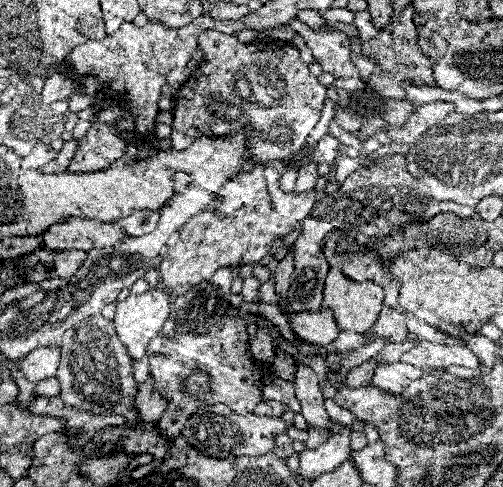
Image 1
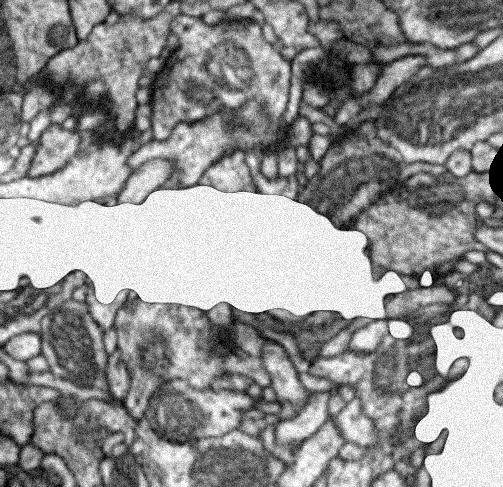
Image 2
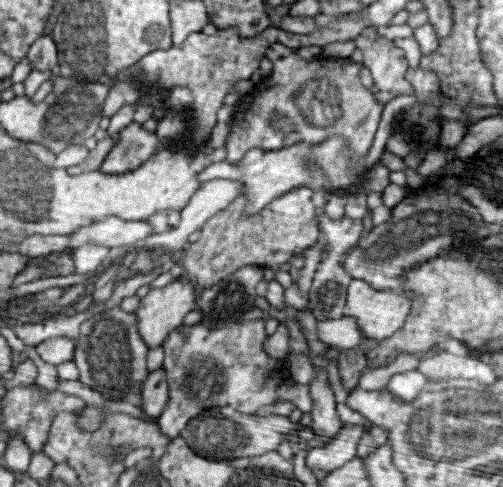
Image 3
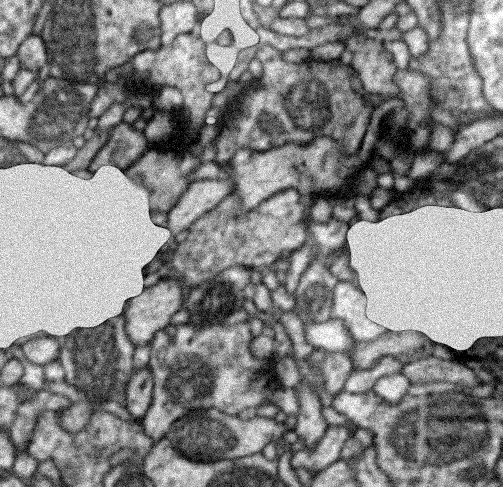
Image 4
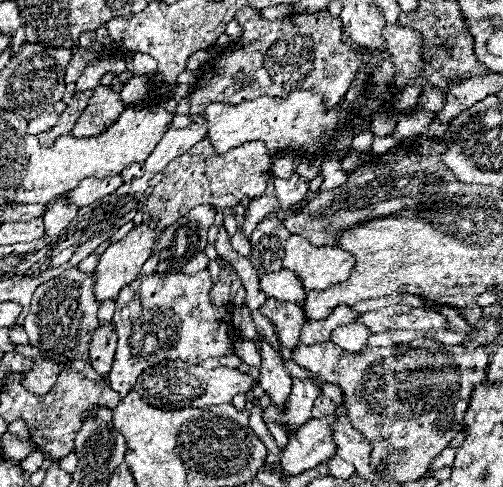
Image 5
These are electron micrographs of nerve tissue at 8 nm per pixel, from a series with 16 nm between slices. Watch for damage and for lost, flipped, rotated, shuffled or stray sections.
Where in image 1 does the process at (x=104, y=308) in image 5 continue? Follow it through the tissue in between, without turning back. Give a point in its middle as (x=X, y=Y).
(x=142, y=368)

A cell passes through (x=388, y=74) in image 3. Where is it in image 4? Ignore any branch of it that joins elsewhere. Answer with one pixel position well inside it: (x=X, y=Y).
(x=376, y=68)

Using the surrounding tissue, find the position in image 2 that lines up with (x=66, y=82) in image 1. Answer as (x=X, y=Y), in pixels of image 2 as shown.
(x=44, y=95)

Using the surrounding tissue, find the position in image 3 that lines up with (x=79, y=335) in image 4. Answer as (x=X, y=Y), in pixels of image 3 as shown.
(x=93, y=336)

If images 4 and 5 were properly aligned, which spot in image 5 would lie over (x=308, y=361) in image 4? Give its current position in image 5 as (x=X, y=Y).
(x=261, y=310)

